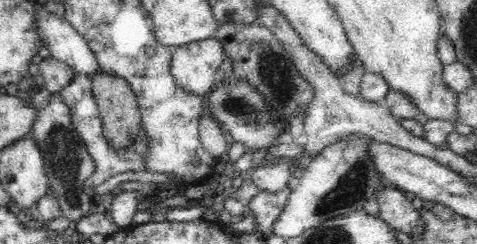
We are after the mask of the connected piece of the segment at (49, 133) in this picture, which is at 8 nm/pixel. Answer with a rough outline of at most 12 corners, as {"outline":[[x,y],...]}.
{"outline":[[58,92],[32,134],[62,215],[88,215],[95,164]]}

